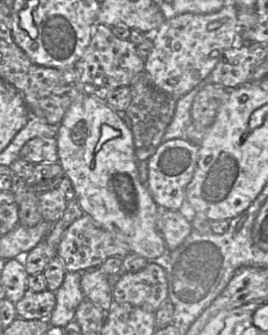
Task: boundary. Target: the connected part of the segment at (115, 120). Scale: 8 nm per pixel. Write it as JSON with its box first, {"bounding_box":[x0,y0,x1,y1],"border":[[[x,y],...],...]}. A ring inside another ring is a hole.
{"bounding_box":[56,93,167,261],"border":[[[85,93],[79,95],[79,97],[70,105],[70,107],[66,111],[63,120],[58,127],[58,132],[56,136],[58,162],[60,163],[65,176],[68,177],[71,181],[75,197],[78,200],[84,214],[88,214],[89,216],[91,216],[92,219],[101,228],[109,232],[115,239],[125,244],[130,252],[138,254],[146,258],[148,261],[161,261],[163,258],[165,258],[165,255],[167,254],[167,247],[164,238],[162,238],[162,236],[157,231],[158,206],[153,200],[148,188],[140,181],[138,173],[139,161],[136,159],[135,156],[133,135],[129,126],[123,120],[123,114],[124,113],[118,113],[113,110],[106,101],[99,100],[93,96],[86,95]]]}

